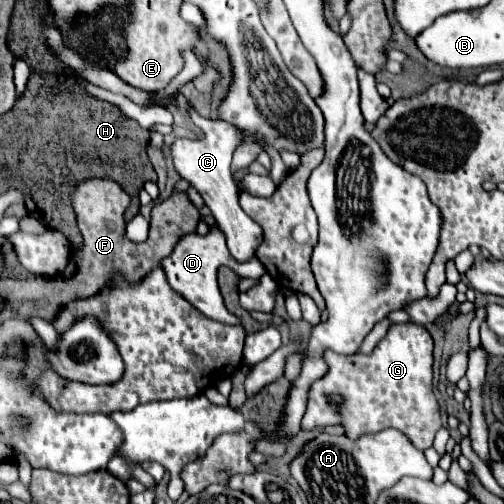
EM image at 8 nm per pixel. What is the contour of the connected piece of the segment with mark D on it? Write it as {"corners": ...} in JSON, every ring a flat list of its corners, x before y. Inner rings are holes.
{"corners":[[212,227,208,231,208,235,204,235,204,237,198,233,184,235,176,243,174,251,166,259,162,259,162,269,166,273,168,285,172,289,176,289,178,295,182,295,186,301,190,301,206,317,216,319,216,321,226,323,226,325,242,325,240,319,224,307,224,299,222,299,220,289,218,289,218,267,224,263,236,263,236,259,230,255,230,251,226,247,224,233,220,233,218,227]]}

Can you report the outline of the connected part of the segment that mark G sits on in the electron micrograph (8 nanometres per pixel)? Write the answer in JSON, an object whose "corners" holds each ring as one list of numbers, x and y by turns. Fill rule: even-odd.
{"corners":[[414,323,392,325,378,347,368,355,336,355,326,353,330,371,318,379,308,395,308,409,302,429,324,425,342,425,348,439,366,433,378,433,394,427,402,431,416,449,432,447,436,431,442,427,440,405,432,385,432,337,424,327]]}

